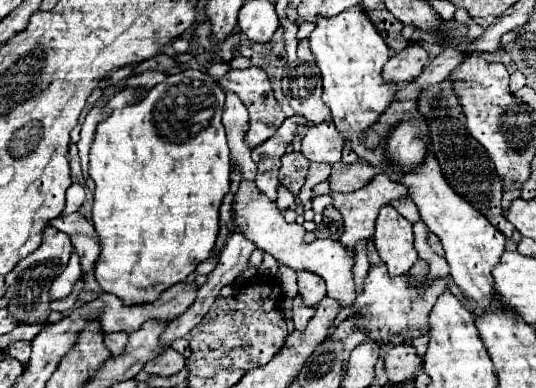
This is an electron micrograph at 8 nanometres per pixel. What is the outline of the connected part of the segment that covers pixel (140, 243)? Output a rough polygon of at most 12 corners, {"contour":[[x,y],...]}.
{"contour":[[201,70],[107,100],[95,278],[153,302],[213,252],[231,156]]}

